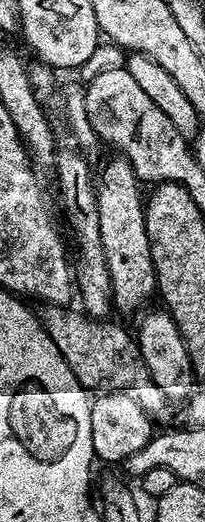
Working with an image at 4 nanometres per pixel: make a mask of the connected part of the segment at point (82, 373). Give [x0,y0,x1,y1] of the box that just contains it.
[39,305,167,417]

